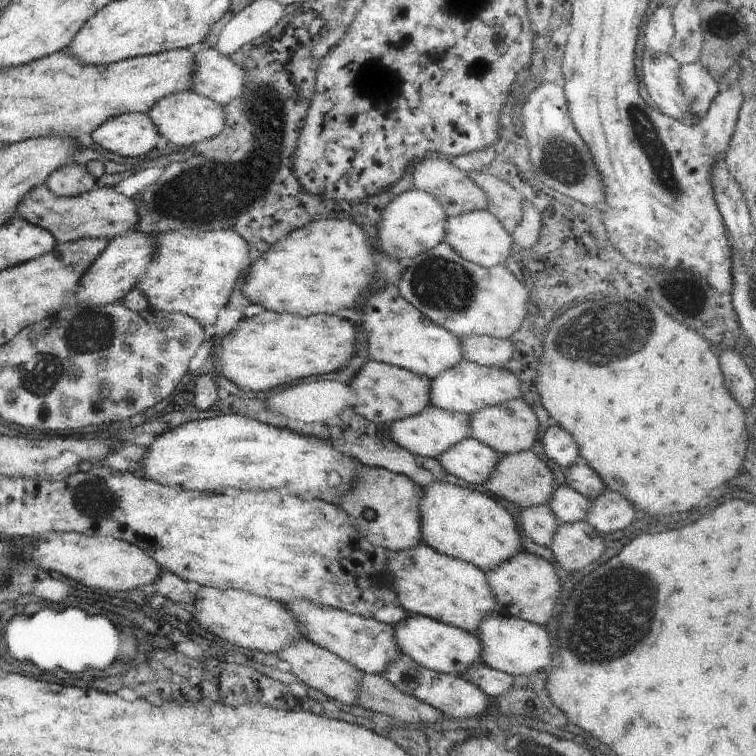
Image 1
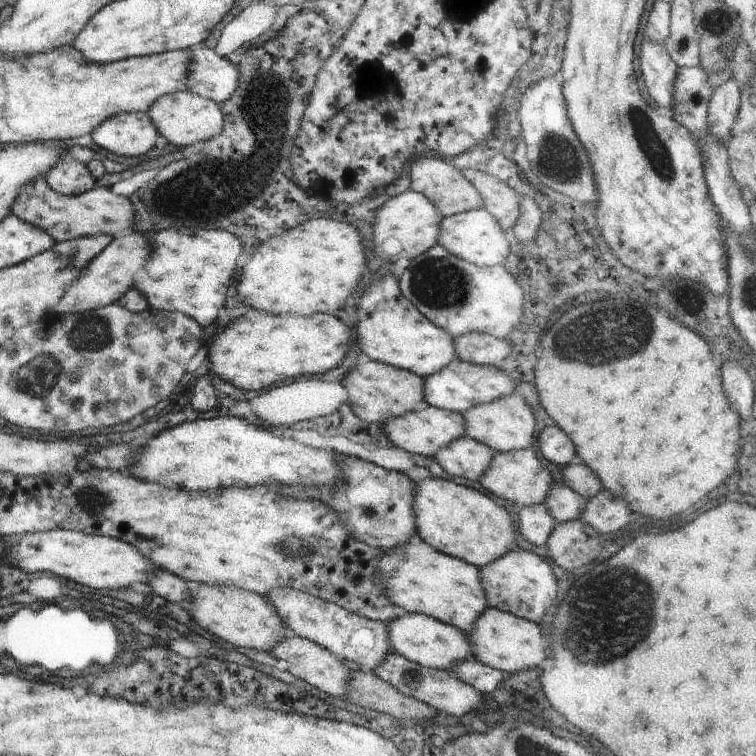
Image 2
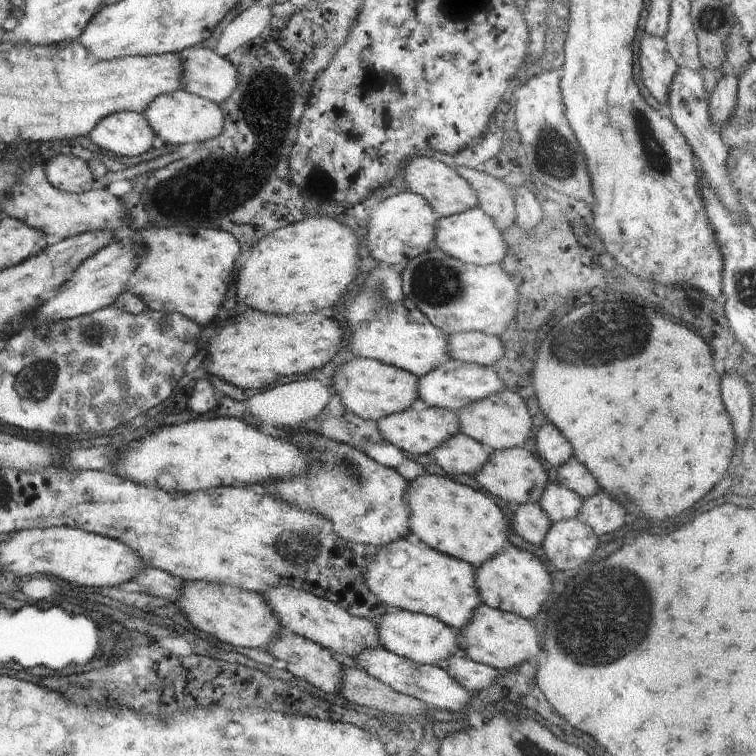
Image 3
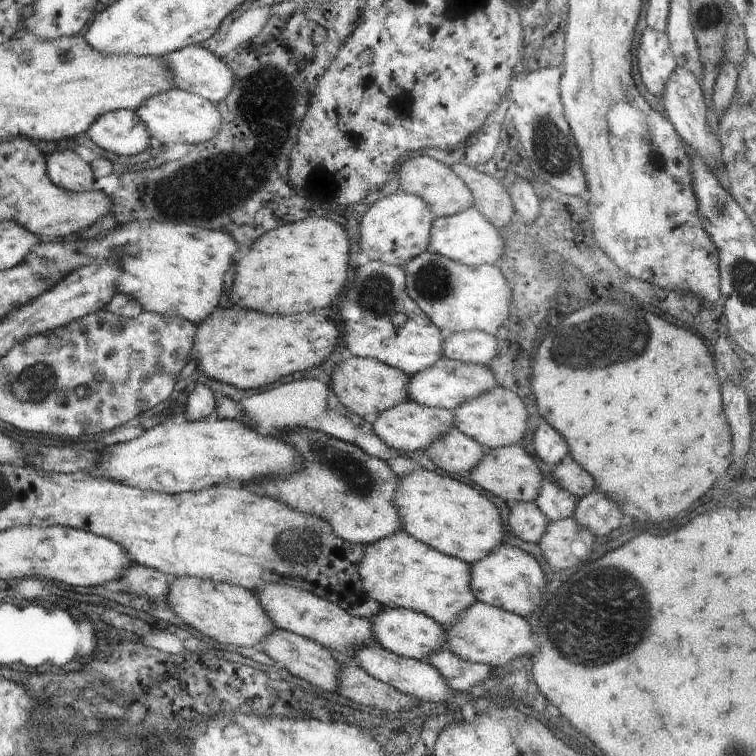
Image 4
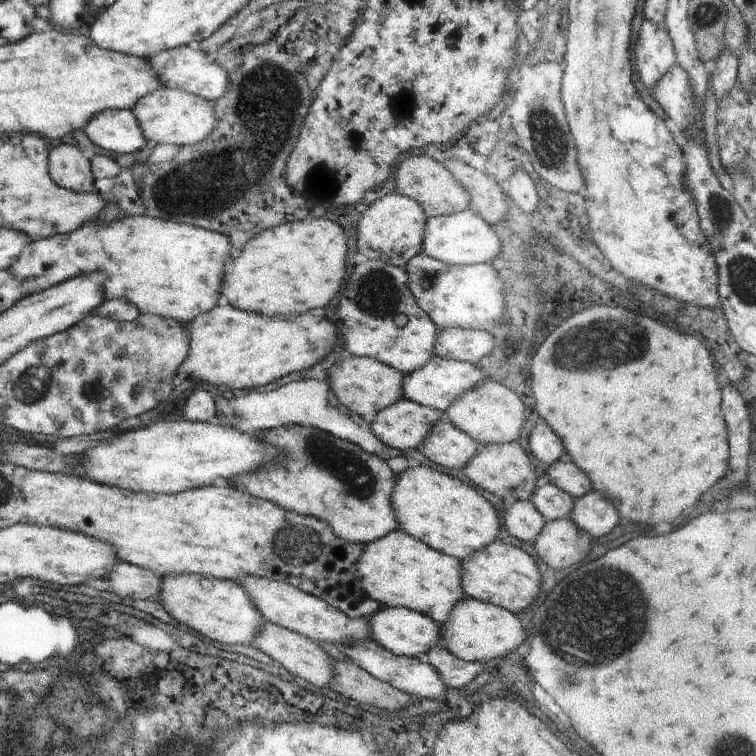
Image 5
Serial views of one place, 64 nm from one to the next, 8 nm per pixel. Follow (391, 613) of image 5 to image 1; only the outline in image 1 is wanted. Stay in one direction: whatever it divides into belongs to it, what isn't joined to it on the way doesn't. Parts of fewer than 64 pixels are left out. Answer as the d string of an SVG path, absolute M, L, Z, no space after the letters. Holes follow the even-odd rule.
M408 614L394 626L394 638L400 652L420 666L438 674L463 675L463 672L476 661L481 661L482 645L474 633L434 620L424 615Z

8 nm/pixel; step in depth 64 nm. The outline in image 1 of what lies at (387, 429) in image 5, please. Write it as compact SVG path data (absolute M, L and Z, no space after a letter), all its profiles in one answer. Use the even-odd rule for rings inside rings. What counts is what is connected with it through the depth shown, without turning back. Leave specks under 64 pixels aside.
M432 404L422 409L420 413L393 422L389 428L391 439L402 449L428 458L436 458L451 446L467 437L470 417L464 413L447 411Z

